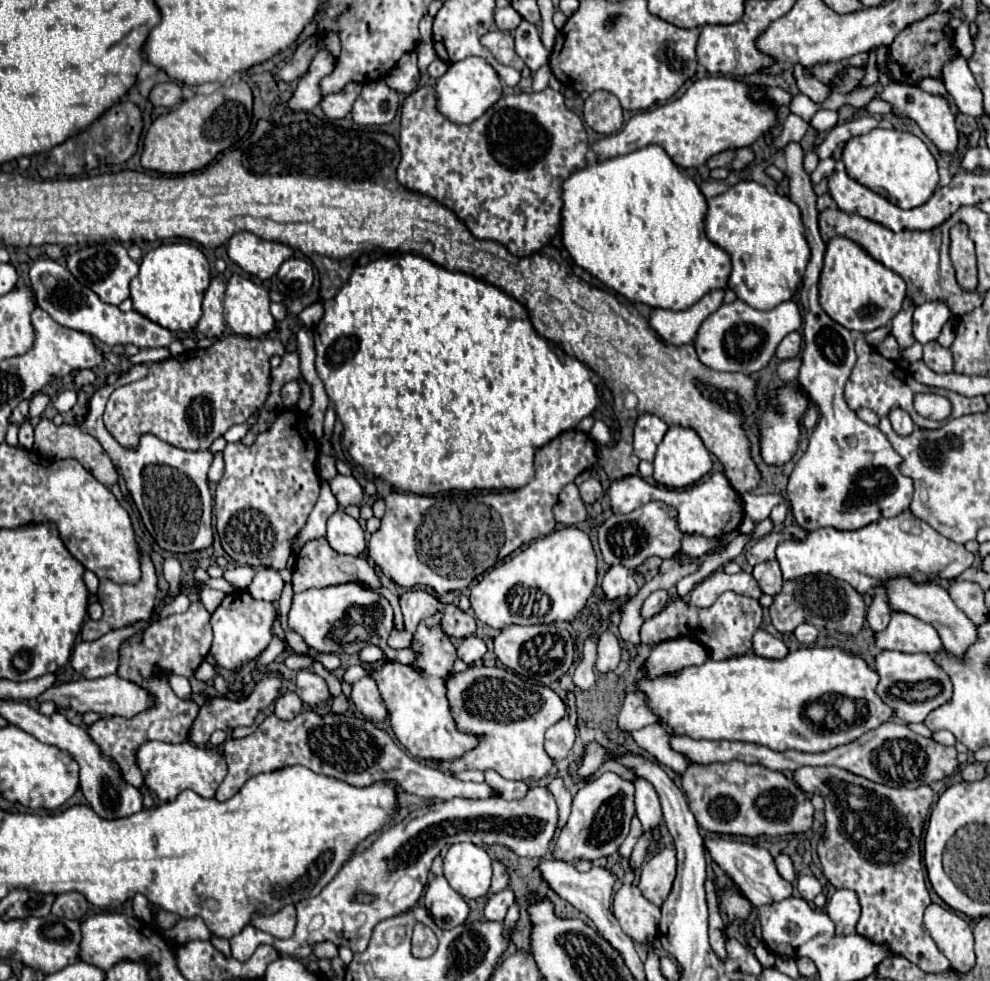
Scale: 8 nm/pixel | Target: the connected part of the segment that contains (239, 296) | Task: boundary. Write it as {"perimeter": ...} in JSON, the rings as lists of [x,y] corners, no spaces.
{"perimeter":[[[233,276],[225,292],[225,322],[241,336],[259,338],[275,328],[275,320],[269,310],[269,292],[241,276]]]}

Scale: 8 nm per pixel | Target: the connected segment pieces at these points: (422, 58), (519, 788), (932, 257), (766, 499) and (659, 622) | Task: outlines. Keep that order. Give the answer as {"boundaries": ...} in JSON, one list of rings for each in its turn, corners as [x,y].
{"boundaries":[[[[429,42],[429,44],[419,44],[419,46],[417,46],[417,54],[419,54],[419,70],[421,70],[421,74],[427,76],[429,64],[437,58],[437,54],[435,54],[435,50],[433,50],[433,44],[431,44],[431,42]]],[[[485,772],[485,782],[491,788],[495,788],[499,792],[499,796],[503,796],[505,800],[517,800],[517,798],[525,796],[525,792],[529,790],[529,786],[525,782],[505,780],[505,778],[497,776],[497,772]]],[[[827,208],[819,214],[819,228],[821,228],[821,238],[827,242],[833,236],[845,236],[853,242],[857,242],[861,248],[869,252],[875,260],[885,264],[889,270],[897,272],[905,284],[907,284],[907,296],[915,306],[925,304],[929,300],[937,300],[941,294],[939,288],[939,246],[941,246],[941,230],[933,228],[927,232],[917,232],[917,230],[903,230],[903,232],[893,232],[873,220],[867,220],[859,214],[847,214],[839,208]]],[[[741,494],[741,500],[743,500],[743,510],[745,514],[757,524],[765,518],[769,518],[769,512],[773,506],[781,504],[785,500],[783,494],[765,494],[765,496],[755,496],[755,494]]],[[[725,592],[709,608],[697,608],[689,602],[675,598],[657,616],[645,620],[641,628],[643,644],[659,644],[679,636],[691,636],[709,650],[709,658],[725,660],[751,652],[751,636],[761,626],[761,606],[755,598],[747,598],[735,592]]]]}

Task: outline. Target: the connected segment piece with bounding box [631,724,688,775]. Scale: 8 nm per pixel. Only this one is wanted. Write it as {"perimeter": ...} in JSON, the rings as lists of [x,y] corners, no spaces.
{"perimeter":[[[651,724],[651,726],[645,726],[641,730],[633,730],[631,736],[639,744],[639,748],[647,750],[661,764],[669,766],[671,770],[675,770],[679,775],[682,775],[687,770],[688,763],[685,762],[685,758],[679,752],[675,752],[671,748],[669,732],[661,724]]]}

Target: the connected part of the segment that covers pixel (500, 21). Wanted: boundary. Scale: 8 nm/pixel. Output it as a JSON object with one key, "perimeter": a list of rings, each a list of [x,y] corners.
{"perimeter":[[[497,8],[495,12],[495,24],[499,30],[507,30],[507,32],[513,32],[519,24],[521,24],[521,16],[515,8]]]}

